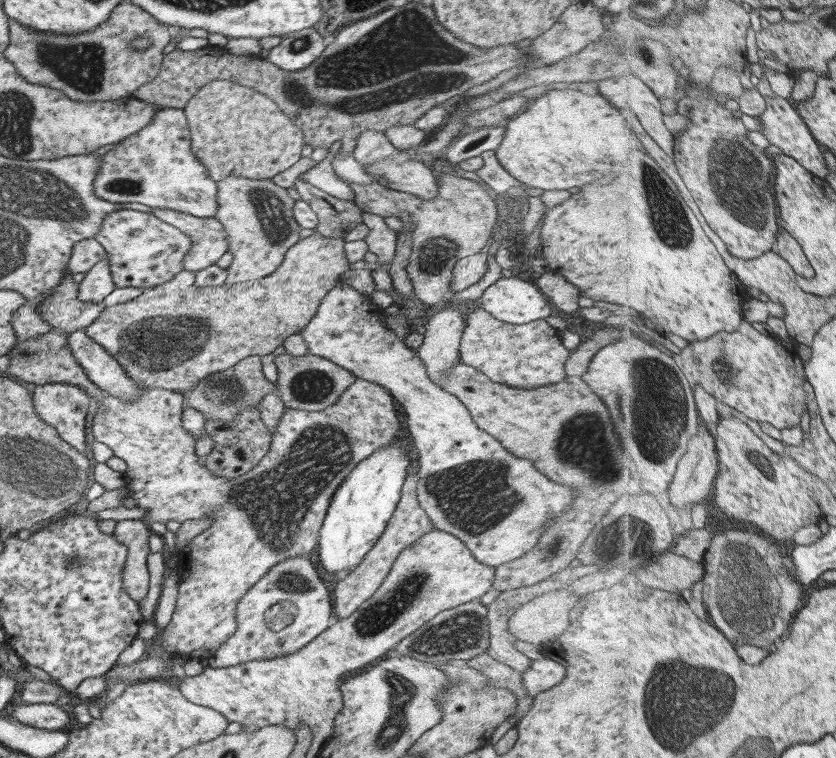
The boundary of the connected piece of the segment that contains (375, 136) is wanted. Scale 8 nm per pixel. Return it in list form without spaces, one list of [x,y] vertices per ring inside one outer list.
[[[376,130],[362,132],[355,140],[355,144],[351,153],[360,165],[381,162],[395,149],[384,133]]]

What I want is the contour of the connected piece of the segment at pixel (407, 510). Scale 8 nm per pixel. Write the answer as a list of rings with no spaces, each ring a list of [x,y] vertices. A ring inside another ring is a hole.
[[[408,470],[401,487],[398,503],[393,514],[389,517],[383,532],[379,535],[375,544],[363,555],[363,558],[358,562],[359,564],[342,580],[337,581],[333,590],[332,611],[335,618],[341,619],[349,616],[363,601],[366,601],[377,590],[385,575],[389,574],[395,556],[405,546],[415,542],[415,540],[433,528],[431,521],[419,506],[416,498],[416,482],[416,473],[411,473]]]

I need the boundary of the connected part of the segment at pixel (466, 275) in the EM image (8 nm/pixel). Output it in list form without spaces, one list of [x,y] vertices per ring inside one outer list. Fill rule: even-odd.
[[[478,252],[464,256],[455,262],[452,272],[452,279],[449,285],[449,295],[461,292],[467,286],[475,284],[487,271],[487,253]]]

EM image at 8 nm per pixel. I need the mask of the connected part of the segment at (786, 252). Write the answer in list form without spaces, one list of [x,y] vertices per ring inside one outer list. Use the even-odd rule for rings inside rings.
[[[780,229],[775,250],[795,269],[800,279],[813,278],[816,270],[799,241],[784,229]]]

